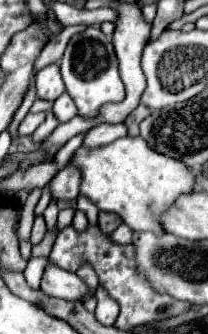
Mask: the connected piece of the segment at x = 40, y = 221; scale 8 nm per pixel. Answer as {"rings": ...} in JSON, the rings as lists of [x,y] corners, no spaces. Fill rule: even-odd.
{"rings":[[[36,216],[32,226],[32,236],[30,236],[30,242],[40,242],[46,234],[46,224],[44,224],[44,218],[42,216]]]}

